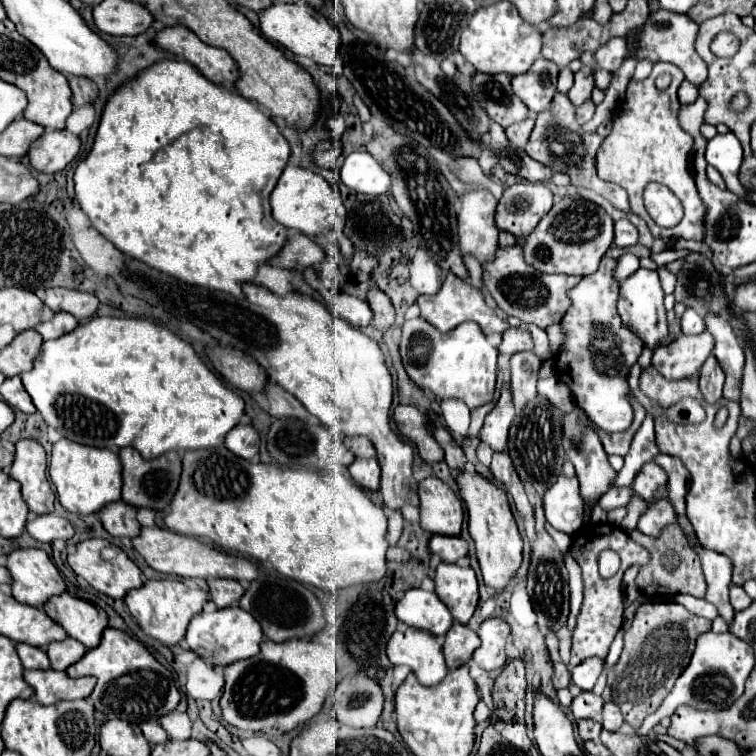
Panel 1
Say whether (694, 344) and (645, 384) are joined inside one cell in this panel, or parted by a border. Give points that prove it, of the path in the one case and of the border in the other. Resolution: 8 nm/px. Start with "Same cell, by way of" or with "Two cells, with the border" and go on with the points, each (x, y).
Two cells, with the border (651, 364), (664, 377), (667, 377), (669, 380), (682, 380), (686, 377), (693, 377), (698, 375)

